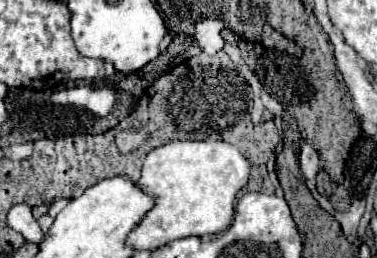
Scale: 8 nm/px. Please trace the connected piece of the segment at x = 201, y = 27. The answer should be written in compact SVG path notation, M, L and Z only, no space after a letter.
M206 18L206 20L200 20L196 22L196 40L202 48L202 52L206 54L216 54L218 50L224 48L224 38L220 36L222 28L226 26L224 20L212 20L212 18Z

